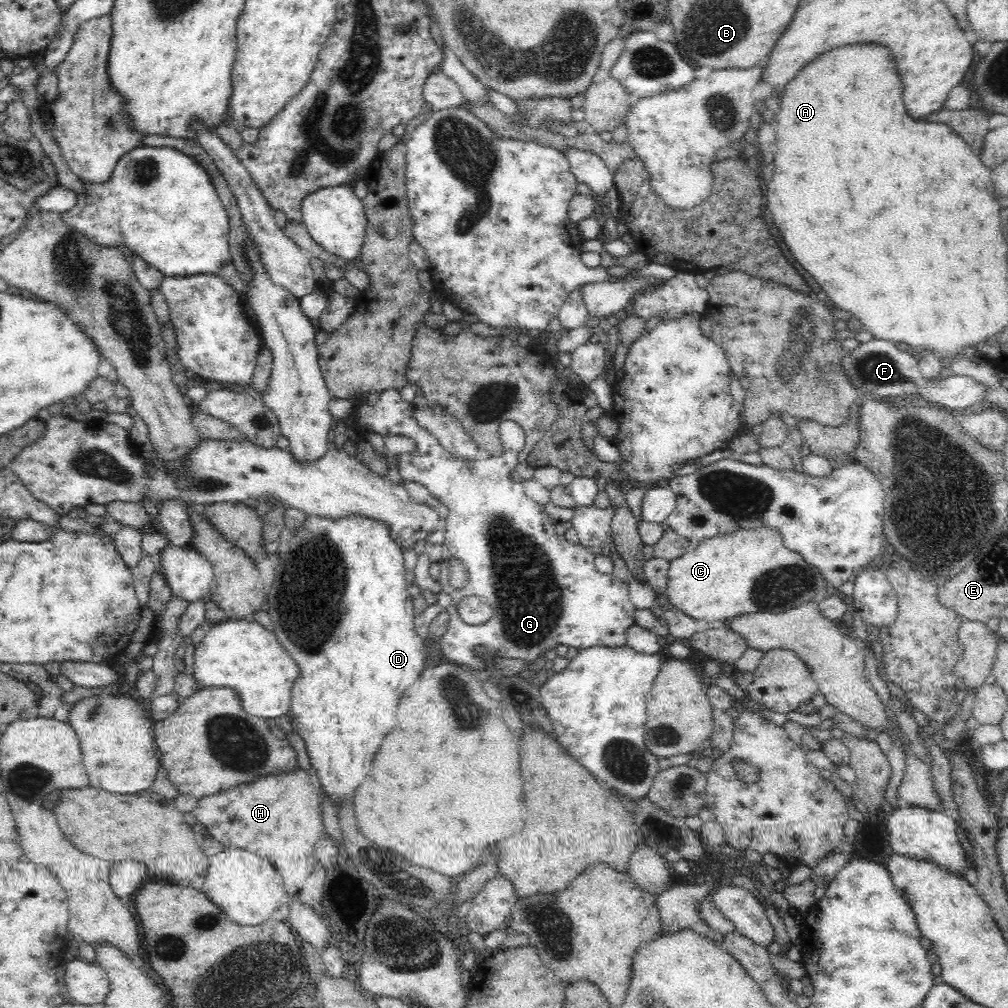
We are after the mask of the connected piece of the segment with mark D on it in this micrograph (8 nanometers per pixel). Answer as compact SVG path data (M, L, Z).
M309 516L306 524L302 524L292 534L290 541L281 543L276 551L278 566L276 567L274 586L268 596L268 614L272 616L274 622L274 634L278 636L280 644L288 650L288 654L296 660L300 666L300 676L294 683L291 690L291 709L289 714L295 716L296 724L294 730L304 740L307 750L311 771L314 775L314 781L318 785L319 792L326 796L337 809L342 803L350 798L354 798L356 788L362 784L366 774L372 770L372 760L384 742L386 734L394 730L396 720L394 720L394 710L408 686L418 680L418 676L424 670L424 663L427 659L427 645L415 631L414 621L416 612L413 608L413 600L407 589L407 582L404 579L404 559L402 559L403 548L399 547L390 535L388 527L384 522L373 522L368 518L350 516L350 518L340 518L332 520L318 516Z

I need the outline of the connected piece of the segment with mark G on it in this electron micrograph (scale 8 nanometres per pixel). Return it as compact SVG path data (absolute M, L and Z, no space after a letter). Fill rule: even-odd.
M386 390L380 393L378 403L369 408L364 399L354 413L358 415L357 432L360 437L366 437L369 432L378 432L384 437L389 434L400 434L411 446L411 453L403 453L399 457L399 474L406 482L422 484L431 496L439 498L450 510L444 522L445 539L441 544L441 572L437 582L441 590L450 594L451 605L447 608L450 613L448 630L444 631L438 640L442 655L466 670L488 670L486 661L477 661L472 648L481 644L490 649L495 657L504 659L516 658L526 664L533 664L539 657L544 656L562 644L568 648L586 650L591 646L604 645L618 647L626 645L626 630L634 625L634 612L637 608L629 599L628 585L612 576L602 574L594 565L595 556L583 549L581 544L574 545L564 539L564 535L556 532L556 523L543 510L543 506L532 501L524 493L524 485L513 482L509 477L510 470L518 465L520 450L524 450L524 440L518 438L518 448L506 450L504 456L488 458L485 461L470 461L452 457L433 434L414 421L415 408L402 400L400 390ZM457 558L468 570L468 584L464 588L452 588L449 581L448 562ZM465 596L478 596L493 608L493 615L485 623L470 625L464 623L458 614L458 603Z

